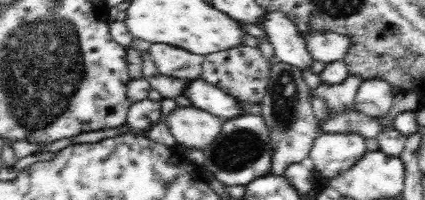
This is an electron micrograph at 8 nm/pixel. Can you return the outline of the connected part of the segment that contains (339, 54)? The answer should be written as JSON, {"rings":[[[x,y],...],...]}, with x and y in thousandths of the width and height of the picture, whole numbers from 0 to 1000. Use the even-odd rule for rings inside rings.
{"rings":[[[718,160],[713,195],[727,270],[741,300],[762,315],[807,300],[828,235],[816,175],[791,160]]]}

